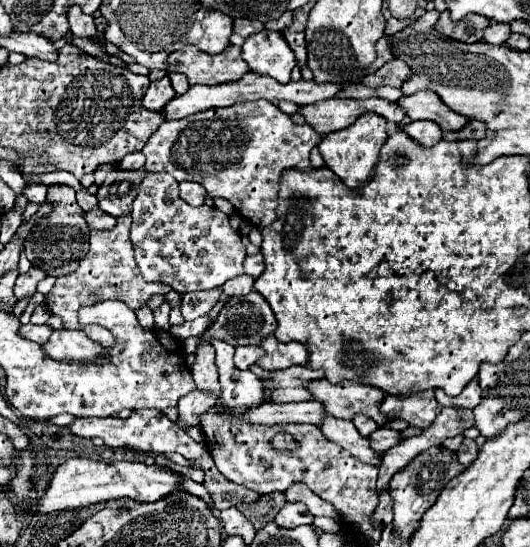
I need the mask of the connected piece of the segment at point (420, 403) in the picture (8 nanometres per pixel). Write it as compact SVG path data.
M425 390L425 392L415 392L411 396L389 394L381 404L381 412L395 420L405 420L411 426L427 428L441 412L441 406L437 404L433 390Z

